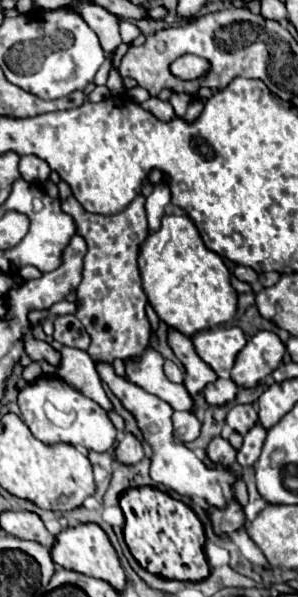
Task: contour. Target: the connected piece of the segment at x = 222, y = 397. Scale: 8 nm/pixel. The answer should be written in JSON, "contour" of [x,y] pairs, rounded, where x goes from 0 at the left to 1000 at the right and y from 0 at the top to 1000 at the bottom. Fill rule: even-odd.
{"contour":[[[721,637],[715,643],[695,643],[681,650],[681,663],[695,670],[695,677],[708,680],[755,680],[768,673],[789,670],[789,660],[795,660],[795,643],[782,637]]]}

